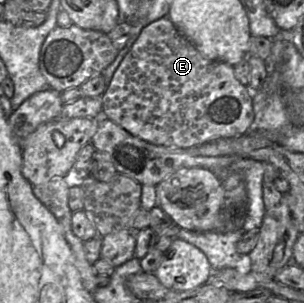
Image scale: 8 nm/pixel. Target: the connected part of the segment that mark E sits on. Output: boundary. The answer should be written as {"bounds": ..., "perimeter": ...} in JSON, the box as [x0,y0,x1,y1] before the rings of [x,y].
{"bounds":[102,16,254,149],"perimeter":[[[165,16],[145,26],[123,58],[102,95],[102,117],[151,144],[187,149],[247,133],[254,119],[252,93],[235,77],[233,66],[205,58]]]}

